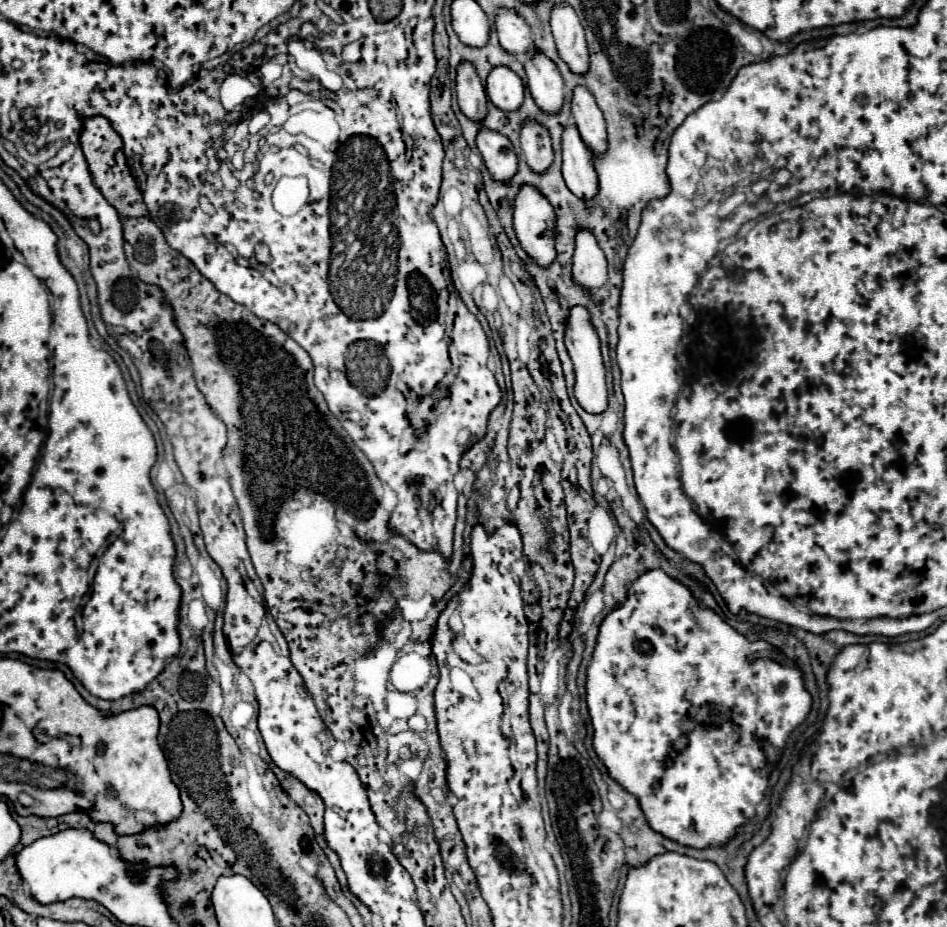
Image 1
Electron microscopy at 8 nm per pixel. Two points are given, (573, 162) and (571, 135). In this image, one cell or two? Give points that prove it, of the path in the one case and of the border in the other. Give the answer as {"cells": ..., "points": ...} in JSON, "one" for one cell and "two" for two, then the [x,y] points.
{"cells":"one","points":[[575,151]]}

